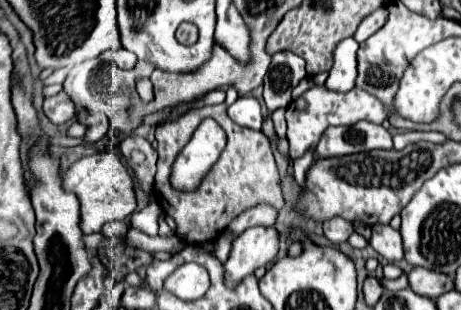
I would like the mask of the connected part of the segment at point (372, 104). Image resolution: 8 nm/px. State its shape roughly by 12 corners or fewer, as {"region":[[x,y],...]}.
{"region":[[314,85],[286,109],[292,159],[330,125],[382,123],[384,105],[364,89]]}

